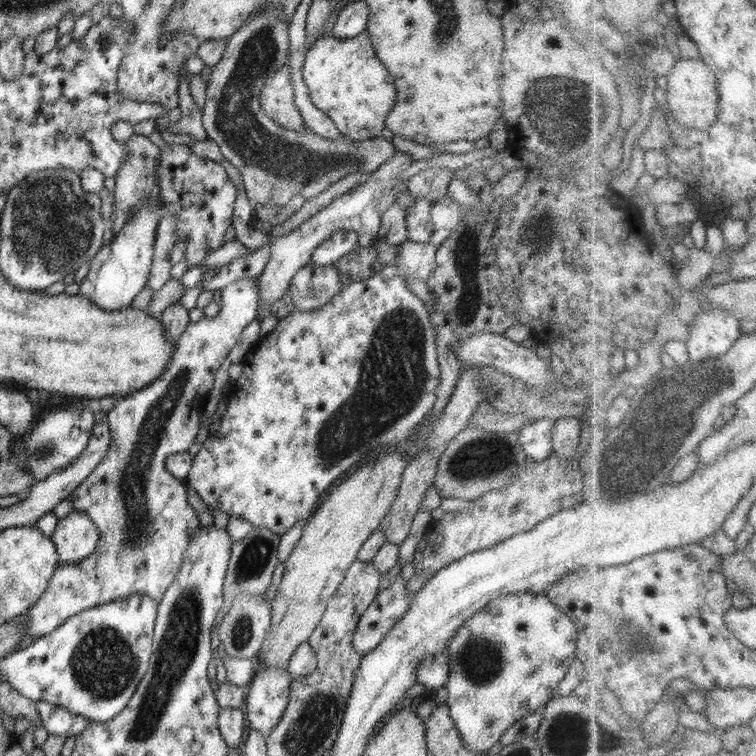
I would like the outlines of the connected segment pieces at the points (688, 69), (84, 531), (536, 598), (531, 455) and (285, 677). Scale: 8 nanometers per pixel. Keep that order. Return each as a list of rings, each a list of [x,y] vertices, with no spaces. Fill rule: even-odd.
[[[682,58],[668,76],[668,90],[663,98],[670,106],[670,113],[675,114],[681,125],[706,130],[717,122],[721,111],[721,89],[717,72],[702,58]]]
[[[73,510],[66,518],[58,520],[51,538],[59,564],[75,566],[94,552],[100,535],[86,513]]]
[[[520,592],[518,594],[499,596],[491,600],[482,610],[475,612],[474,616],[468,618],[448,643],[446,654],[450,656],[450,674],[444,686],[446,692],[448,692],[448,698],[444,704],[449,708],[449,715],[452,717],[458,732],[461,734],[461,739],[464,741],[465,747],[469,748],[471,752],[488,752],[490,748],[499,742],[503,732],[506,732],[507,728],[510,728],[515,722],[518,722],[518,720],[524,718],[527,714],[543,708],[552,697],[558,694],[558,689],[564,680],[570,678],[571,670],[574,669],[574,660],[576,659],[575,650],[577,649],[578,641],[577,628],[574,622],[572,622],[572,619],[565,612],[562,612],[562,609],[558,608],[558,605],[553,603],[549,599],[549,596],[544,593]]]
[[[549,419],[524,424],[517,434],[528,460],[542,462],[553,453],[552,428],[555,422]]]
[[[276,667],[257,672],[246,693],[244,711],[248,727],[269,735],[286,710],[293,678],[287,669]]]

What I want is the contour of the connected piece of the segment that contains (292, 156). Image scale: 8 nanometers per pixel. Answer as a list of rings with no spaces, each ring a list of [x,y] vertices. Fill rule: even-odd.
[[[260,7],[255,8],[249,19],[228,40],[224,56],[211,68],[205,90],[207,99],[202,109],[202,126],[207,138],[211,138],[218,145],[223,158],[241,173],[247,197],[254,208],[284,206],[297,194],[301,194],[304,199],[318,196],[352,172],[361,170],[365,176],[372,174],[381,164],[386,164],[397,151],[392,141],[382,136],[352,140],[349,136],[340,134],[336,140],[328,140],[315,132],[308,132],[306,128],[298,130],[284,128],[264,114],[259,101],[260,93],[265,78],[287,62],[290,47],[288,31],[288,24],[275,19]]]

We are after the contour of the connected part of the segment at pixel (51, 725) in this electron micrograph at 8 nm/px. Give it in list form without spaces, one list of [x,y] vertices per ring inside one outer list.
[[[37,701],[36,705],[41,726],[46,728],[49,734],[75,736],[85,730],[89,720],[72,714],[68,709],[50,704],[46,701]]]

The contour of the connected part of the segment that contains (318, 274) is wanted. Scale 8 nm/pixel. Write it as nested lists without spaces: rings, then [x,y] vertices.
[[[310,260],[296,272],[289,284],[293,310],[316,310],[336,296],[342,287],[341,276],[335,263],[318,266]]]

